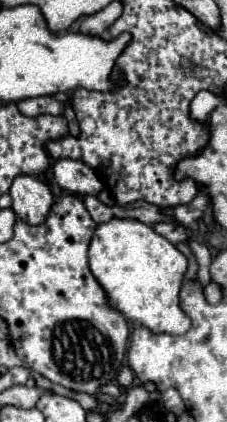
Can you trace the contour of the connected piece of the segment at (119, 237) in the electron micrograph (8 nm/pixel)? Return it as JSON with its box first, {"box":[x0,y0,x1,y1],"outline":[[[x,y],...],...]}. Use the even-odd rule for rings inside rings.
{"box":[89,218,191,334],"outline":[[[113,218],[99,224],[89,246],[89,268],[107,294],[107,304],[127,320],[135,320],[153,334],[185,334],[191,320],[179,308],[179,295],[187,258],[157,236],[151,226],[137,220]]]}

